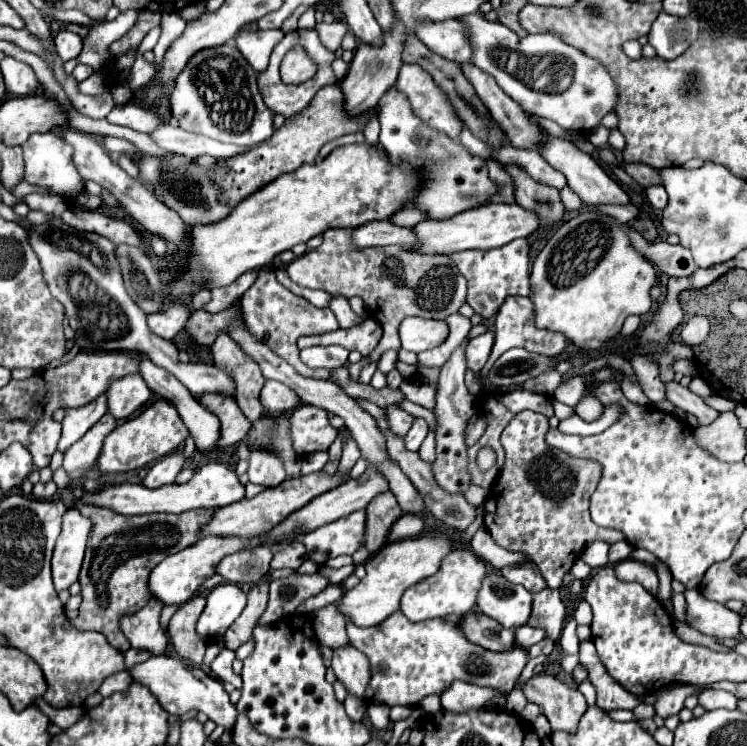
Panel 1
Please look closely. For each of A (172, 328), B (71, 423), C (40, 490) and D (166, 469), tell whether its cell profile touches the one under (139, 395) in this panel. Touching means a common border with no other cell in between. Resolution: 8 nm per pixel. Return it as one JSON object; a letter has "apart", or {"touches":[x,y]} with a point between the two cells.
{"A":"apart","B":{"touches":[106,403]},"C":"apart","D":"apart"}

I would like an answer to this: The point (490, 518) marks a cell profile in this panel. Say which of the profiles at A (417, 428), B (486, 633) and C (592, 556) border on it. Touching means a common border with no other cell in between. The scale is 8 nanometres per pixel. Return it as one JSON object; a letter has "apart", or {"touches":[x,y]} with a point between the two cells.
{"A":"apart","B":"apart","C":{"touches":[591,542]}}

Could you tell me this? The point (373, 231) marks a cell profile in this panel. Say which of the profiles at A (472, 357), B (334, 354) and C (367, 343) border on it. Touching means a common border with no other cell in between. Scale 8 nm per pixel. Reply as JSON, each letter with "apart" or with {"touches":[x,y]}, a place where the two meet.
{"A":"apart","B":"apart","C":"apart"}

